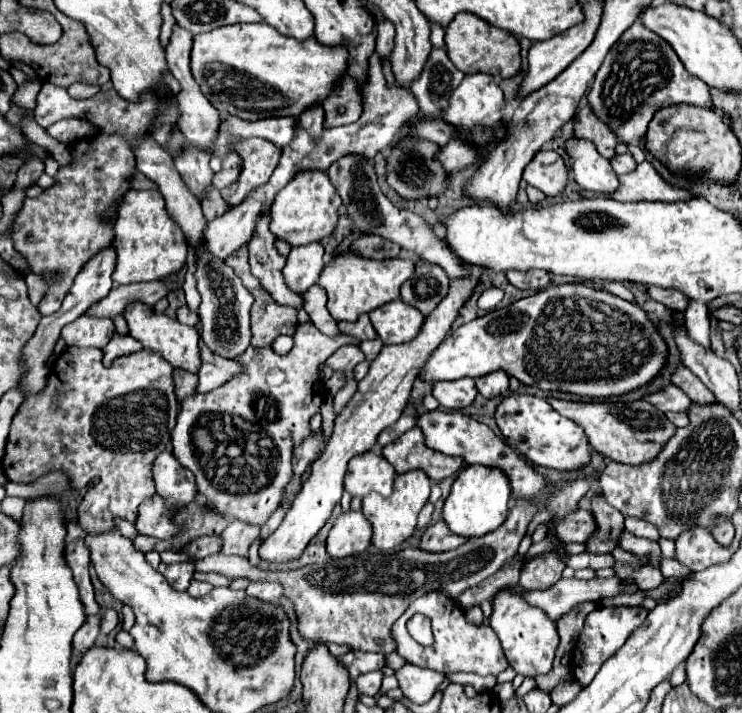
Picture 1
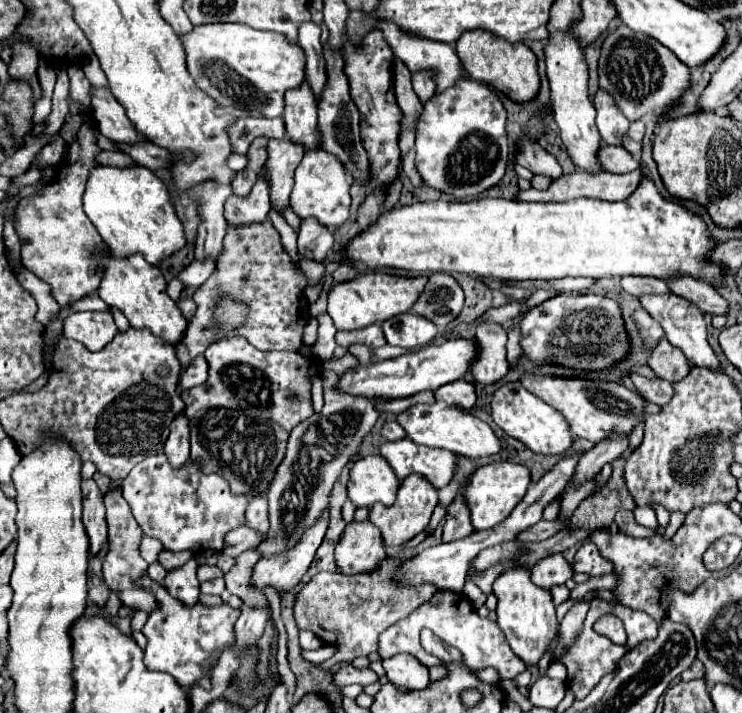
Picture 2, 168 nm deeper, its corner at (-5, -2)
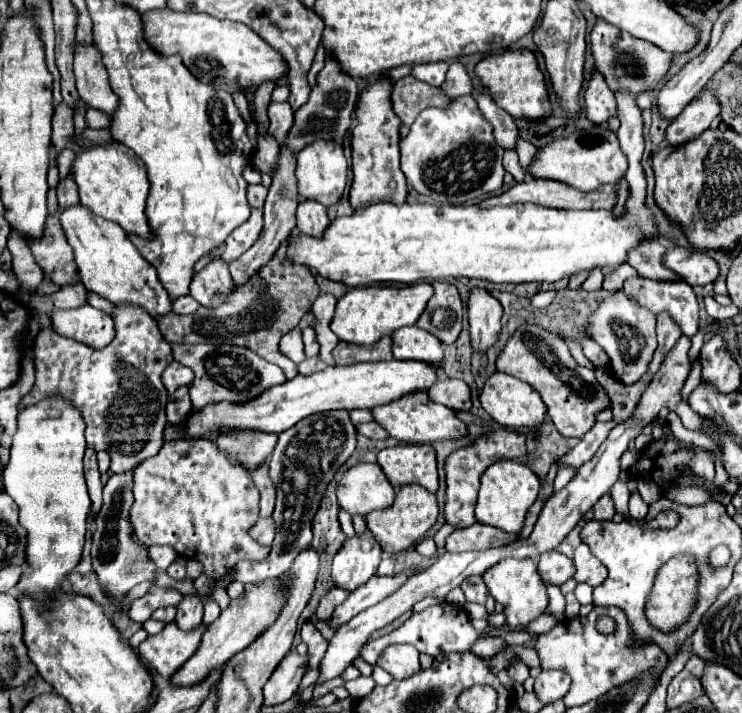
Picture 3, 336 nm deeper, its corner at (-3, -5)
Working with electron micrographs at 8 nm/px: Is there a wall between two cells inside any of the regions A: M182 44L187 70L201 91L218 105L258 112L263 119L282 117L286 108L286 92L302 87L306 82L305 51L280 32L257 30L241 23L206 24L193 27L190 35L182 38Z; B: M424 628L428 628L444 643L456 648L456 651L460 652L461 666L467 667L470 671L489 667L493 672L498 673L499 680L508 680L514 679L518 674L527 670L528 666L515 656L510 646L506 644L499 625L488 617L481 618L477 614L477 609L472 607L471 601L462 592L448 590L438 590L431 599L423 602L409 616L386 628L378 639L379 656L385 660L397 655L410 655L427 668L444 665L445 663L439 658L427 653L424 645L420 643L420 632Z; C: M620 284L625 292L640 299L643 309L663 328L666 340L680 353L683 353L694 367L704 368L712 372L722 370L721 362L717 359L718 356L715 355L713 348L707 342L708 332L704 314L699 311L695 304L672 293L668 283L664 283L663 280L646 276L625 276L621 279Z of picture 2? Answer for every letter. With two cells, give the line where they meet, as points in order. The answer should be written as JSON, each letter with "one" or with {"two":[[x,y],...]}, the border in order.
{"A":"one","B":"one","C":{"two":[[672,293],[647,294],[639,298]]}}

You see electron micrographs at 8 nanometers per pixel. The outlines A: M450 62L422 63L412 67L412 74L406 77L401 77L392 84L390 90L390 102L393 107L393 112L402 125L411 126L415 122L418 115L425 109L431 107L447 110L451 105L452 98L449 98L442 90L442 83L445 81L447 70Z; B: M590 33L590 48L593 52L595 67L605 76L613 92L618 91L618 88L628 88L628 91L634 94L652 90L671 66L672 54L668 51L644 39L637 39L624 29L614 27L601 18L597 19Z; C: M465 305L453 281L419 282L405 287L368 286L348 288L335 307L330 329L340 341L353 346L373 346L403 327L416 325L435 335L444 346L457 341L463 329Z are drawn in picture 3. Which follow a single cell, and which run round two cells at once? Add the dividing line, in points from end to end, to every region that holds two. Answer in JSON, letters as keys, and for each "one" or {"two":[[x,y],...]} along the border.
{"A":{"two":[[412,73],[420,80],[440,87]]},"B":"one","C":{"two":[[432,282],[433,293],[426,302],[426,306],[416,324]]}}

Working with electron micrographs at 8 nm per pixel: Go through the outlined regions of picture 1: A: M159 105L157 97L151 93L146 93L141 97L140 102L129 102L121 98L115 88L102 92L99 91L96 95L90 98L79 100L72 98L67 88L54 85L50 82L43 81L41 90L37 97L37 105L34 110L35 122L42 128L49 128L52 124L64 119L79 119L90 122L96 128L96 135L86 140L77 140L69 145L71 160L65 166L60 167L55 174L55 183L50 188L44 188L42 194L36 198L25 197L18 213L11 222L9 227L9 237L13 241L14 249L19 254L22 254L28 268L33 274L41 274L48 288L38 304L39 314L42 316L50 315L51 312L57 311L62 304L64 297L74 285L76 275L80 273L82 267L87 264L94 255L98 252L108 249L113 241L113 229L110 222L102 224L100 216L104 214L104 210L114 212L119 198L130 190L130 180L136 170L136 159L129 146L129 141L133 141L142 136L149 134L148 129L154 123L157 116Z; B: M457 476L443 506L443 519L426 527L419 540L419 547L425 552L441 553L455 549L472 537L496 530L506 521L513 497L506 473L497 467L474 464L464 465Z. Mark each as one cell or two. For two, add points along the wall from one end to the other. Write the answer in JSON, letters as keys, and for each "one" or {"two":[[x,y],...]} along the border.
{"A":"one","B":{"two":[[443,518],[446,525],[454,533],[469,538]]}}

